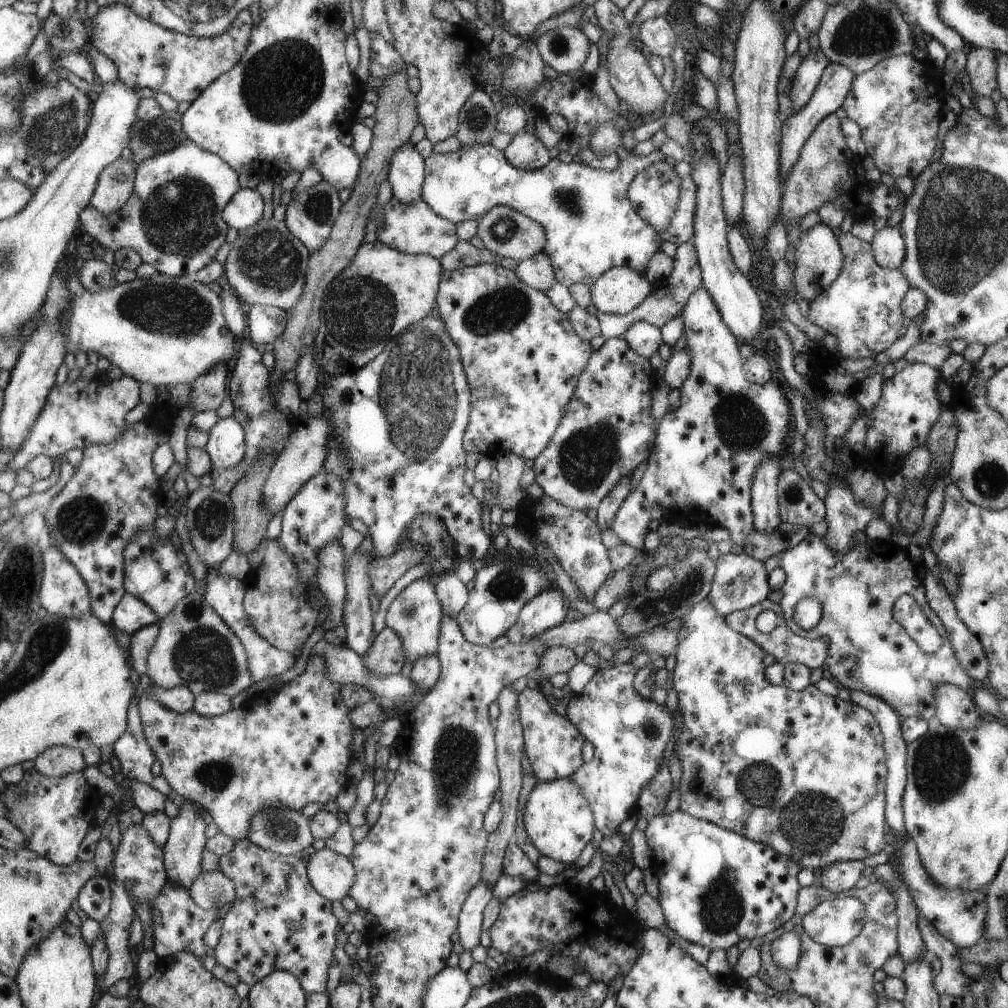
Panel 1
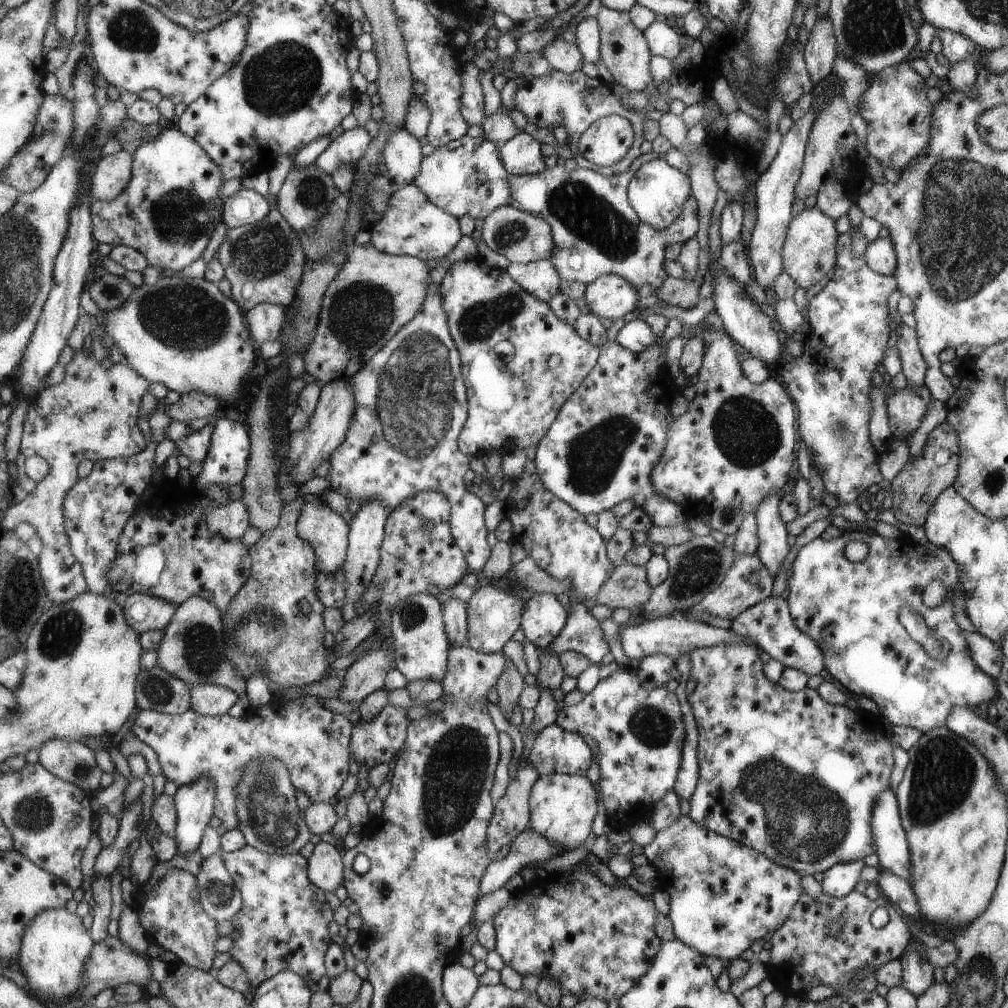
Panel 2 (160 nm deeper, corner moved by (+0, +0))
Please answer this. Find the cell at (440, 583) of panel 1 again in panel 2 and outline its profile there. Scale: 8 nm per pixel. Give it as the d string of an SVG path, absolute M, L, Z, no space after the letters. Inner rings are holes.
M449 599L442 605L442 623L449 645L467 646L466 604Z

